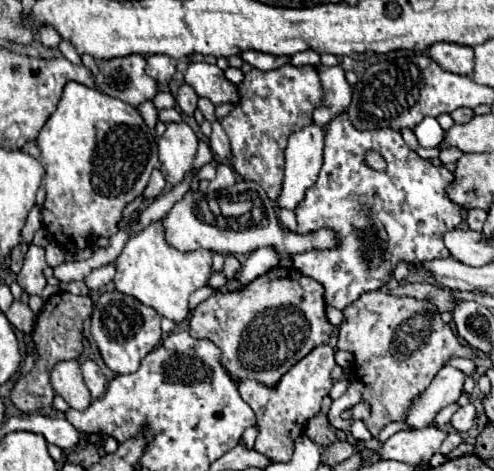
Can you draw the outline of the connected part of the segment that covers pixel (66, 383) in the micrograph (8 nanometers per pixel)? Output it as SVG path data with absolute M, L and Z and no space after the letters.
M58 362L50 374L50 384L56 394L60 394L74 410L84 410L90 406L90 392L82 380L80 362Z

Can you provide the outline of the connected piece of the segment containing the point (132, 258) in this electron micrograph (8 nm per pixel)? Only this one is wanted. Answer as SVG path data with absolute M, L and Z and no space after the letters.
M162 220L148 224L144 230L134 234L122 254L116 260L114 286L118 292L134 296L146 306L152 306L160 316L174 320L176 324L188 316L188 298L194 290L204 286L212 276L212 252L178 252L166 244Z

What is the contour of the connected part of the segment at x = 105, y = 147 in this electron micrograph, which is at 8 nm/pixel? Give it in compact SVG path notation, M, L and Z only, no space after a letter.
M68 82L64 86L58 108L40 130L36 144L40 148L40 160L46 160L46 174L42 180L46 188L42 226L46 228L50 238L68 252L90 248L96 238L110 238L112 234L116 234L124 206L144 192L150 172L154 168L160 168L156 138L144 124L140 112L122 100L114 100L100 90L88 88L78 82Z

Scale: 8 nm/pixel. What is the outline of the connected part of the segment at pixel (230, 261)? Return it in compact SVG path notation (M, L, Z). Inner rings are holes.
M226 256L226 260L224 260L224 268L222 268L222 274L226 276L226 280L236 278L238 270L240 270L240 262L236 260L236 256Z

